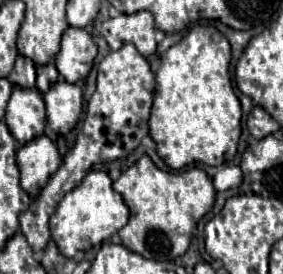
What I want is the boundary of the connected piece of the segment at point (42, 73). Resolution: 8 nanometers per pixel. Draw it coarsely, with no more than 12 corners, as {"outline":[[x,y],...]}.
{"outline":[[52,61],[40,65],[36,87],[46,93],[58,79],[58,69]]}

